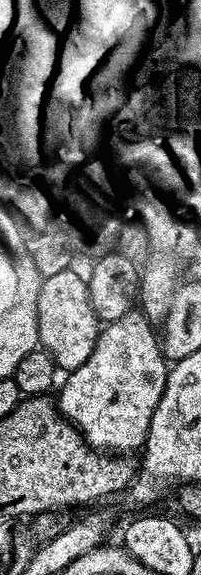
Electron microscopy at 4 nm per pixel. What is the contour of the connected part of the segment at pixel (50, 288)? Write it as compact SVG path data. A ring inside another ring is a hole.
M71 268L44 278L38 293L38 340L41 349L50 353L54 365L62 372L80 368L80 364L92 356L100 329L92 300L88 300L86 278L76 270Z

